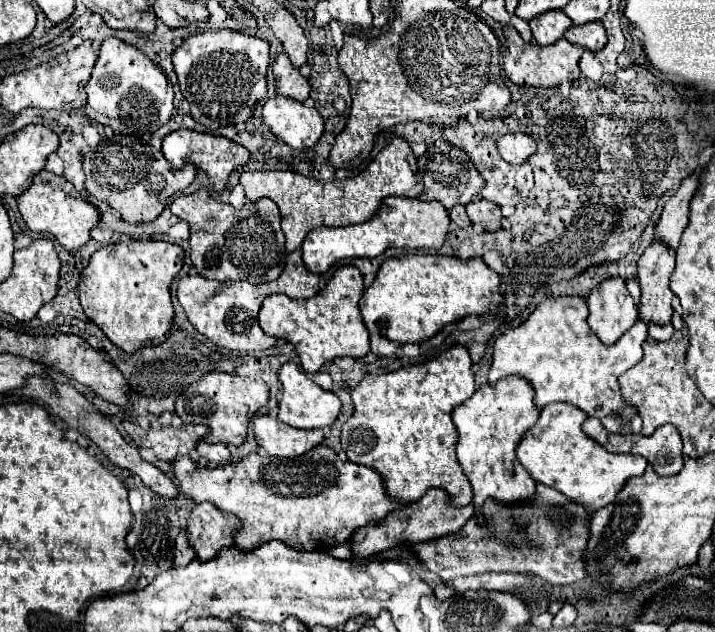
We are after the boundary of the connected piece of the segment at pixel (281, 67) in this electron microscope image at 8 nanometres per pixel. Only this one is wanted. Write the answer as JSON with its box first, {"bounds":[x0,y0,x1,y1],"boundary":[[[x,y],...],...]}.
{"bounds":[274,55,310,101],"boundary":[[[278,55],[274,61],[274,79],[276,79],[276,91],[278,95],[304,101],[310,93],[308,79],[290,63],[288,55]]]}

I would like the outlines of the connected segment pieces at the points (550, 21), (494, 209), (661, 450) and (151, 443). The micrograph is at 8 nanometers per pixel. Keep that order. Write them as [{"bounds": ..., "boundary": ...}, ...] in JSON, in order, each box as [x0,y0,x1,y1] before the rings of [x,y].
[{"bounds":[530,13,572,45],"boundary":[[[544,13],[544,17],[536,17],[536,21],[530,21],[534,39],[538,45],[552,45],[556,43],[566,29],[572,27],[572,21],[564,17],[564,13]]]},{"bounds":[466,199,502,233],"boundary":[[[476,199],[466,207],[466,213],[472,221],[472,225],[476,225],[482,231],[494,233],[500,229],[500,221],[502,221],[502,213],[500,207],[492,201],[486,199]]]},{"bounds":[582,419,682,475],"boundary":[[[586,419],[582,425],[582,431],[592,437],[594,441],[598,441],[606,451],[610,453],[632,453],[632,455],[642,455],[658,475],[676,475],[682,469],[682,441],[680,441],[680,433],[676,431],[674,425],[662,425],[660,429],[656,429],[656,433],[652,433],[650,437],[644,435],[622,435],[622,433],[608,433],[602,423],[598,419]]]},{"bounds":[139,425,208,461],"boundary":[[[184,425],[182,429],[166,427],[166,429],[144,430],[142,443],[139,447],[146,447],[153,451],[156,459],[160,461],[174,461],[176,455],[190,455],[192,449],[196,449],[198,441],[208,435],[206,425]]]}]

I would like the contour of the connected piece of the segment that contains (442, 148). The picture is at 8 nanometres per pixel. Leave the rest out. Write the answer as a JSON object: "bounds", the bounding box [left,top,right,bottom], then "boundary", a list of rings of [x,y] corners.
{"bounds":[418,141,486,209],"boundary":[[[436,141],[428,147],[428,151],[424,153],[424,157],[418,159],[418,167],[422,171],[422,181],[424,181],[424,191],[420,195],[422,201],[440,201],[446,209],[452,209],[454,205],[468,205],[486,185],[484,179],[480,177],[480,173],[476,171],[476,167],[472,165],[472,161],[468,159],[468,155],[458,149],[458,147],[450,147],[446,141]]]}

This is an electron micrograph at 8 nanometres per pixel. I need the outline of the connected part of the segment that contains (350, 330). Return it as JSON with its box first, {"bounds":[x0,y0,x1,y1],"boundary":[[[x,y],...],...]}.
{"bounds":[260,265,370,373],"boundary":[[[344,265],[334,271],[326,287],[312,299],[290,299],[286,295],[270,295],[260,309],[260,327],[266,335],[282,337],[298,351],[300,365],[306,373],[316,373],[326,361],[338,357],[364,357],[370,351],[368,329],[362,323],[358,301],[364,293],[364,281],[356,267]]]}

